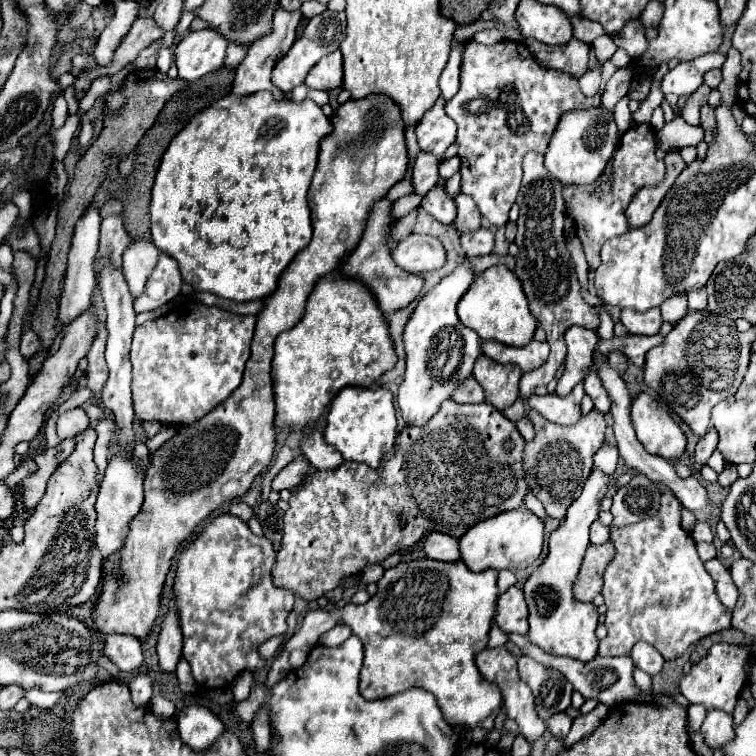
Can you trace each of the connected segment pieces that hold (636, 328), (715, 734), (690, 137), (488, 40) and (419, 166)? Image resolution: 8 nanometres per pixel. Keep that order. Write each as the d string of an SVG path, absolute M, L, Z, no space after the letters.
M651 308L647 312L623 310L621 312L621 322L631 334L653 336L653 334L659 334L663 320L661 320L661 314L659 314L659 308Z
M709 710L707 718L701 724L701 734L709 748L725 748L731 742L731 738L735 738L733 718L721 710Z
M676 116L671 122L656 132L657 146L665 152L673 152L675 148L685 146L697 146L703 140L703 128L701 126L689 126L680 116Z
M483 30L483 32L477 32L473 40L483 45L493 45L503 40L503 36L497 30Z
M419 154L417 156L417 162L413 170L413 178L411 178L411 184L413 184L413 194L421 194L425 196L437 182L437 166L439 166L439 160L433 156L433 154Z

